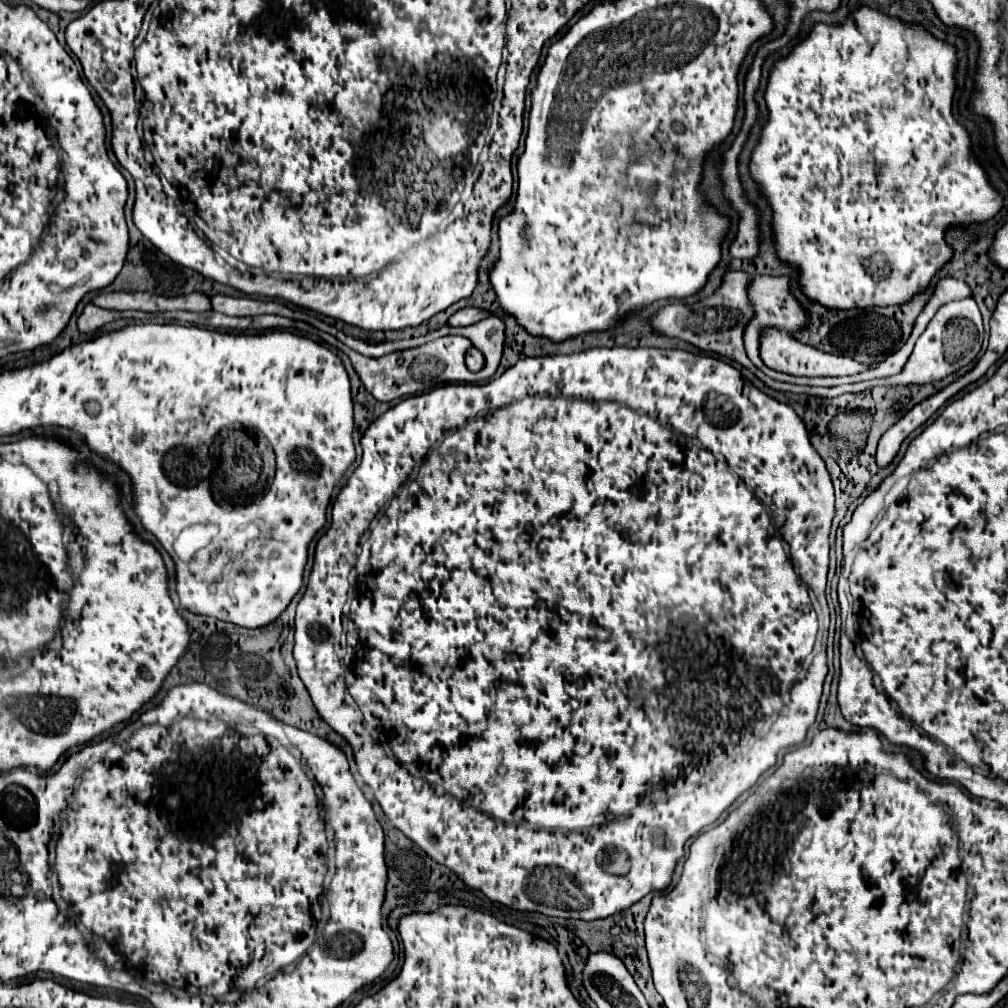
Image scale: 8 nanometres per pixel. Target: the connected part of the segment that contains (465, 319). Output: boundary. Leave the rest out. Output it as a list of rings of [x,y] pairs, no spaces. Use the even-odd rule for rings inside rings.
[[[465,307],[461,311],[457,311],[451,319],[449,319],[449,325],[453,327],[459,327],[459,325],[473,325],[473,323],[479,323],[483,321],[485,317],[489,317],[491,313],[487,309],[479,309],[479,307]]]

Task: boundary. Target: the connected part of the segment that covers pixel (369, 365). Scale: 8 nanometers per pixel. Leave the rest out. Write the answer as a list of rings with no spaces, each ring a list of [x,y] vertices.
[[[449,335],[415,349],[389,353],[379,359],[365,357],[365,389],[377,401],[393,401],[405,395],[431,391],[441,383],[483,383],[481,371],[471,373],[465,367],[465,353],[469,347],[471,341],[467,337]]]

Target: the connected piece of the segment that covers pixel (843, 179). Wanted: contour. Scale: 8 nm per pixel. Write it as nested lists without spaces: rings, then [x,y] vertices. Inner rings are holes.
[[[861,5],[857,11],[851,11],[847,15],[847,21],[841,23],[841,25],[825,25],[825,23],[815,23],[811,27],[811,31],[807,33],[805,39],[801,39],[801,43],[797,43],[793,47],[793,51],[785,57],[781,57],[779,61],[773,63],[771,71],[769,71],[769,79],[767,79],[767,89],[765,89],[765,103],[767,103],[767,111],[769,111],[769,119],[761,131],[761,137],[751,153],[751,159],[749,159],[749,173],[751,173],[751,179],[757,183],[763,199],[767,201],[769,209],[771,209],[771,235],[773,235],[773,247],[775,247],[775,253],[777,253],[777,259],[781,263],[789,263],[789,267],[797,273],[797,285],[799,285],[799,291],[809,299],[809,301],[815,301],[819,305],[823,305],[825,309],[835,309],[835,311],[849,311],[849,309],[873,309],[873,307],[891,307],[891,305],[905,305],[909,303],[915,295],[923,293],[927,289],[927,285],[931,283],[931,279],[935,277],[935,273],[953,257],[953,247],[949,243],[945,243],[945,231],[951,229],[951,227],[961,227],[961,229],[967,229],[969,225],[973,223],[985,223],[989,219],[993,219],[1001,207],[1003,207],[1003,197],[1001,193],[997,193],[997,189],[989,183],[979,159],[973,155],[971,151],[971,137],[967,133],[967,129],[955,121],[953,117],[953,95],[955,95],[955,89],[957,89],[957,83],[955,83],[955,69],[957,69],[957,47],[947,43],[947,41],[941,41],[937,39],[935,35],[931,35],[921,23],[903,23],[899,17],[889,17],[887,13],[879,11],[879,9],[873,9],[873,7],[867,7],[867,5]]]

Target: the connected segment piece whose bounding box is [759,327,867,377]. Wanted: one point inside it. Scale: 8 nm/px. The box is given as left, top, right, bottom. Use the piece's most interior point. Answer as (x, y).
(778, 351)

